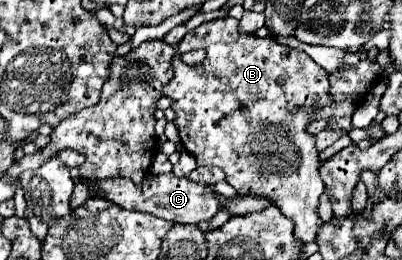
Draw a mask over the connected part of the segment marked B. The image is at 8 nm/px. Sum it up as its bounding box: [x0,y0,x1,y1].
[164,17,332,243]

